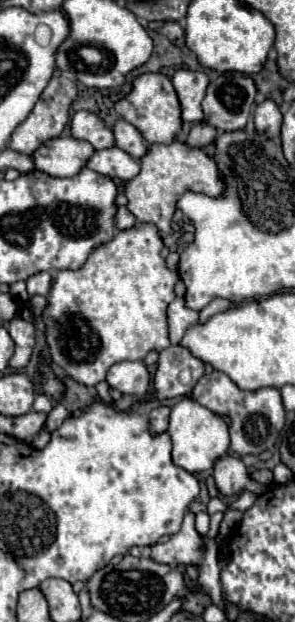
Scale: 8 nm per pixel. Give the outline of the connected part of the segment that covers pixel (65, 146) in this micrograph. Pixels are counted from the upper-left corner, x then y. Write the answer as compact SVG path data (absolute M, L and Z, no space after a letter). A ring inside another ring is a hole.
M58 137L34 153L34 167L50 177L74 177L96 153L94 145L76 137Z

